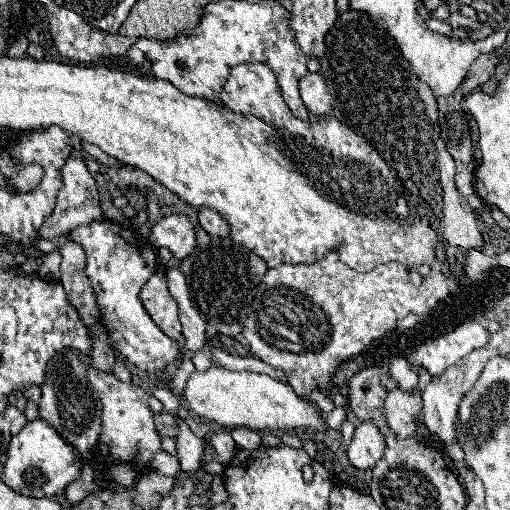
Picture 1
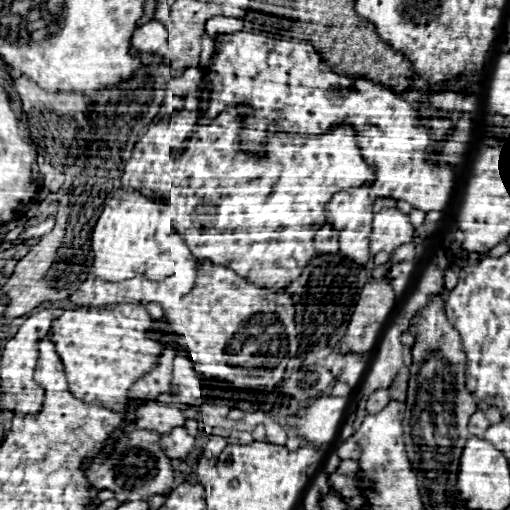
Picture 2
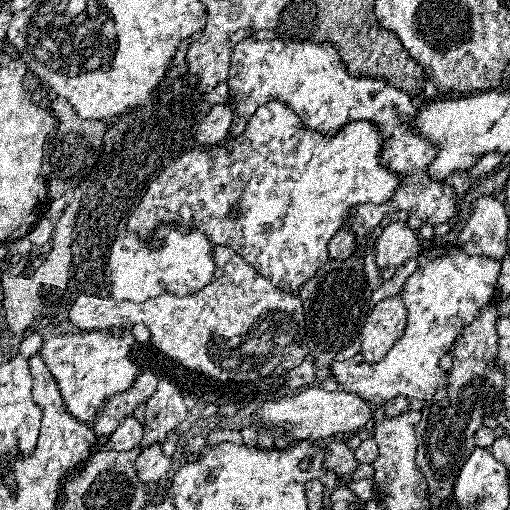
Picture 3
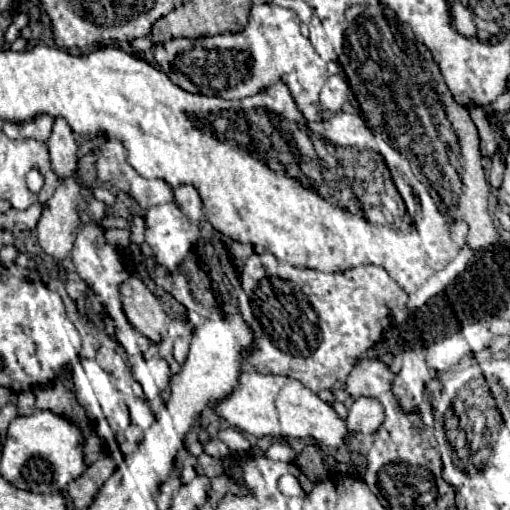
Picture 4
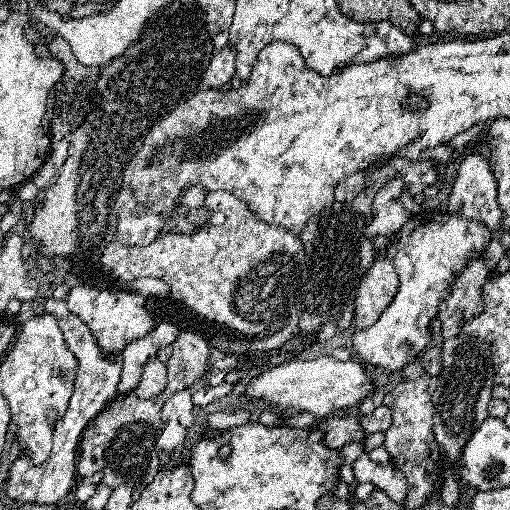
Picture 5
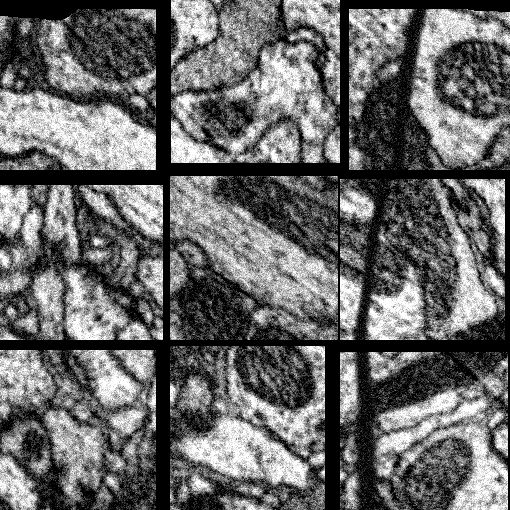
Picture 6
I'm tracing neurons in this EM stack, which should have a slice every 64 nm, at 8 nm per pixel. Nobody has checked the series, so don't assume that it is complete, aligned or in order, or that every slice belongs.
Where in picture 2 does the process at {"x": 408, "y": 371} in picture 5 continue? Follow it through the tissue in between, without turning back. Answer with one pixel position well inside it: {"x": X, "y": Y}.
{"x": 373, "y": 403}

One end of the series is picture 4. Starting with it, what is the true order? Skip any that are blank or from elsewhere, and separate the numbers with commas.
4, 6, 1, 5, 3, 2

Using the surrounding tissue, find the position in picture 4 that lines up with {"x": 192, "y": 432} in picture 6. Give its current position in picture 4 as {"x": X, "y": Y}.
{"x": 207, "y": 390}

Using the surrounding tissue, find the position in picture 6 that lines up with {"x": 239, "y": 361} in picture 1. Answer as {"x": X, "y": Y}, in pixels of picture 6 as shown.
{"x": 209, "y": 400}

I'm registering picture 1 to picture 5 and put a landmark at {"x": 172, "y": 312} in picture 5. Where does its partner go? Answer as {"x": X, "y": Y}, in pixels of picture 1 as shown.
{"x": 381, "y": 347}

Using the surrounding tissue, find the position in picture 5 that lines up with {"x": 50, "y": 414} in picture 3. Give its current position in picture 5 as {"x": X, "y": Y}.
{"x": 79, "y": 366}

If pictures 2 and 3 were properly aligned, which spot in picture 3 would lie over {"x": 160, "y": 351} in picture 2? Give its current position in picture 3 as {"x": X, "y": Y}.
{"x": 149, "y": 373}

